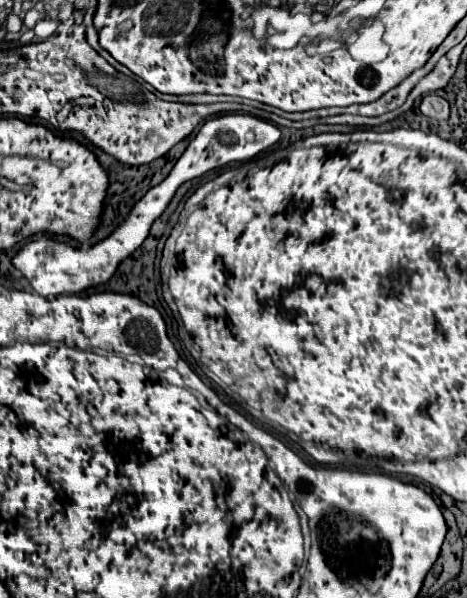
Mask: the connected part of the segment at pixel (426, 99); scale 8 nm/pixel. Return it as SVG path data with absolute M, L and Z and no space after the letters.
M435 93L423 95L419 109L425 117L431 117L431 119L447 119L449 117L449 103Z

